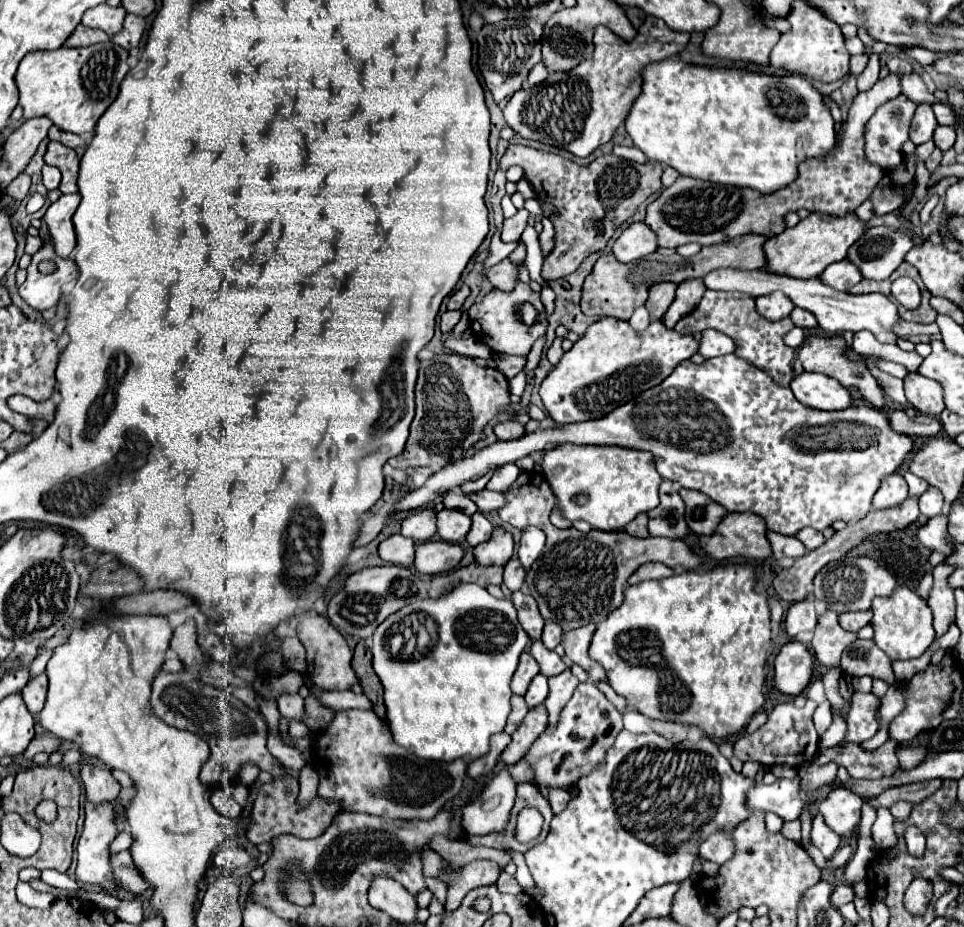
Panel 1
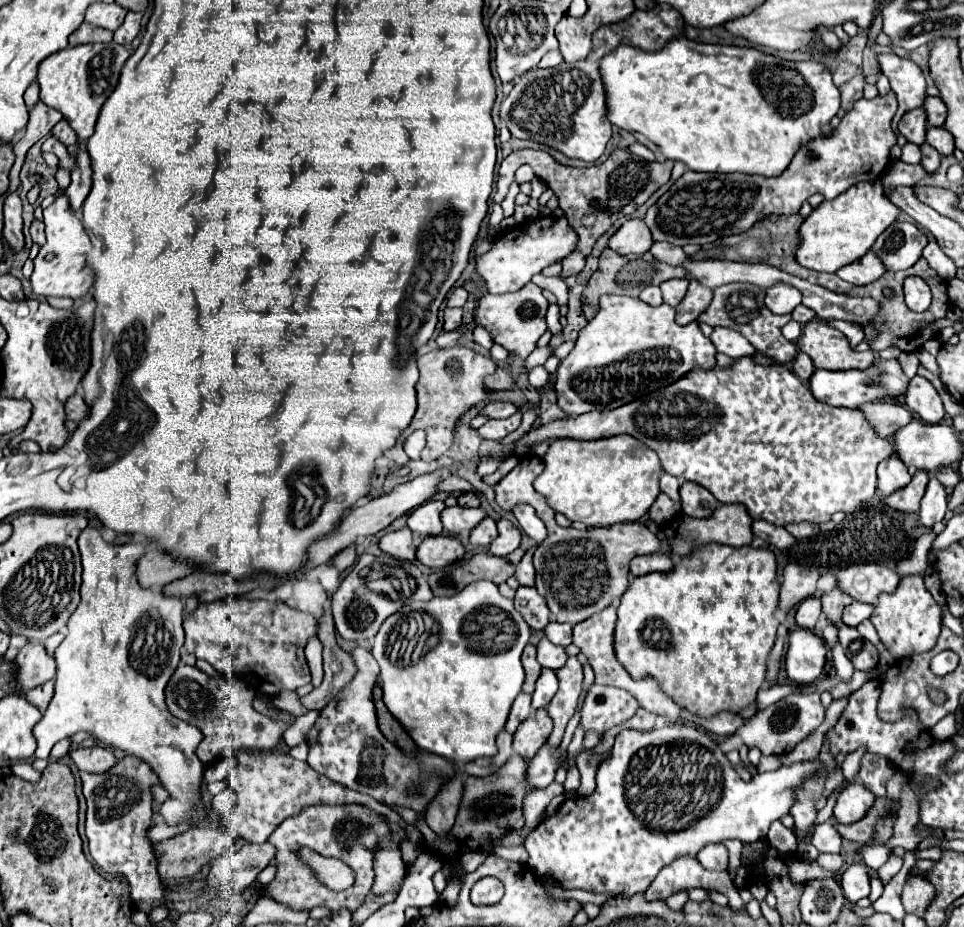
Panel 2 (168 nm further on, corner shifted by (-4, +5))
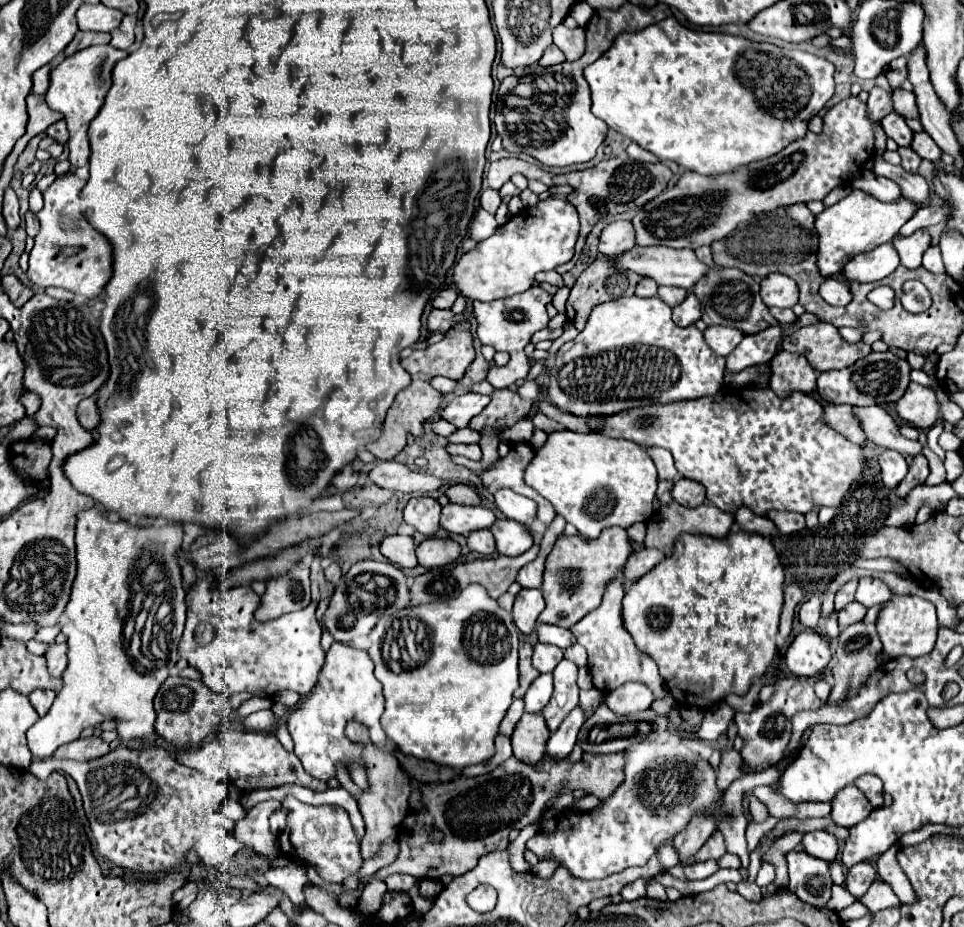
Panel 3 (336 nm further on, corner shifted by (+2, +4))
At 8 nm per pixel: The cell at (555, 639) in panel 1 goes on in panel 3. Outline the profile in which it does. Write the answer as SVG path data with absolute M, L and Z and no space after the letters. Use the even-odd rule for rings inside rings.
M537 625L537 635L541 643L549 643L549 645L557 645L561 649L567 649L575 643L575 635L569 629L557 627L557 625Z

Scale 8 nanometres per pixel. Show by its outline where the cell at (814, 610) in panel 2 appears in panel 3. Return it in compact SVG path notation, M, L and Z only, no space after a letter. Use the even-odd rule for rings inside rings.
M813 595L799 607L799 621L801 621L801 625L815 629L819 623L819 617L821 617L821 599L817 595Z

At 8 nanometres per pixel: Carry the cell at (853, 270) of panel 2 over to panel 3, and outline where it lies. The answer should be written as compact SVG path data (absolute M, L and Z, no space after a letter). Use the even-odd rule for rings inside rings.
M883 243L869 253L855 255L845 265L845 279L861 283L877 283L883 277L887 277L893 269L897 269L899 263L901 261L893 243Z

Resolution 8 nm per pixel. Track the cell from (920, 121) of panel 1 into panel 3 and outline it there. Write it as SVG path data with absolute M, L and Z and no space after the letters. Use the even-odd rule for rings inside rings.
M895 111L889 113L883 121L881 127L885 129L885 133L899 145L899 147L909 147L911 139L913 139L913 131L907 127L905 119L901 119L901 115L897 115Z

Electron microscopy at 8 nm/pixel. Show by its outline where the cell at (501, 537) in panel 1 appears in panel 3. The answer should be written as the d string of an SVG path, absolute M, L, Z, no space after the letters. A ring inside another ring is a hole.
M499 519L491 527L491 533L497 541L497 553L499 555L515 557L515 555L525 553L533 545L531 531L523 523L517 523L511 519Z

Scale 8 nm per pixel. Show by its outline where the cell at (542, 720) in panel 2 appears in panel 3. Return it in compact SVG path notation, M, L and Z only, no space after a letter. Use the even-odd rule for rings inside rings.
M525 713L511 735L513 755L527 765L537 765L545 755L545 745L549 735L551 733L541 713L535 715Z

